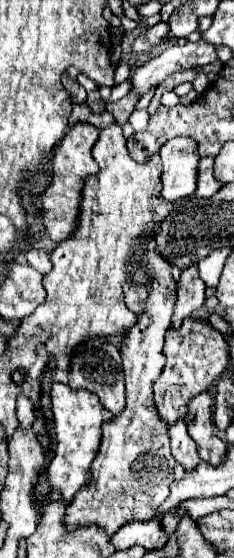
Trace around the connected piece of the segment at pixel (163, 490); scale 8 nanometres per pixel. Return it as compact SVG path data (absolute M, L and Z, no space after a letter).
M156 226L150 234L142 234L138 240L144 244L132 254L132 258L146 262L148 282L126 282L124 286L124 302L138 316L138 322L124 332L120 346L122 370L126 376L126 406L118 418L102 424L102 444L92 462L92 482L90 486L82 486L66 512L66 524L70 530L86 526L86 522L94 522L112 536L126 522L154 518L156 508L170 494L176 462L170 454L168 428L162 424L162 418L158 418L152 384L164 368L162 346L174 312L176 282L172 278L172 266L162 258L154 242L158 230L160 226Z

